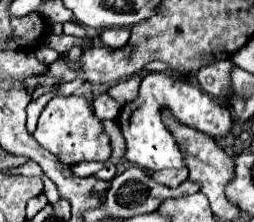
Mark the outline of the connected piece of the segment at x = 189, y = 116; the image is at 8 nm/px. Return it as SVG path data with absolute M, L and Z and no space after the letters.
M149 73L143 77L139 97L131 103L127 103L119 115L119 125L123 129L123 137L127 141L127 153L125 159L135 163L137 167L145 171L161 171L161 169L179 169L185 167L183 153L173 137L173 133L163 123L163 109L169 109L181 125L193 127L197 131L203 131L205 135L213 139L223 139L231 133L233 127L233 115L229 107L219 101L213 95L207 95L201 91L193 81L171 75L171 73Z

